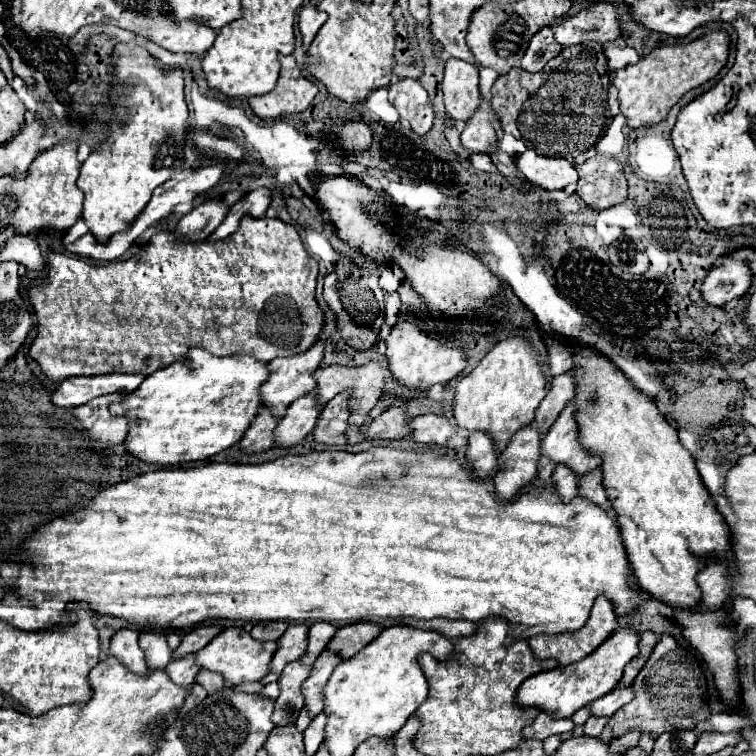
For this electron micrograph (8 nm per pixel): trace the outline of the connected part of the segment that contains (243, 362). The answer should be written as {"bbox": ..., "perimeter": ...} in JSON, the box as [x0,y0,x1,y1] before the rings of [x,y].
{"bbox":[109,348,269,466],"perimeter":[[[193,348],[189,358],[189,364],[175,362],[153,372],[135,392],[109,406],[113,416],[129,420],[125,448],[131,456],[161,466],[205,460],[237,444],[257,416],[259,388],[269,376],[267,364],[243,354],[215,358],[201,348]]]}

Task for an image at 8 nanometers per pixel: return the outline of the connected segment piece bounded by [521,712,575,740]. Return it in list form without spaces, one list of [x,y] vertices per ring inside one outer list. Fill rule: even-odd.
[[[541,712],[535,720],[533,720],[533,724],[529,724],[529,726],[525,726],[523,728],[523,738],[535,738],[535,740],[545,740],[545,738],[549,738],[549,736],[553,736],[553,734],[563,734],[563,732],[571,732],[573,730],[573,720],[571,718],[563,718],[563,720],[555,720],[555,718],[551,718],[549,714],[545,714],[545,712]]]

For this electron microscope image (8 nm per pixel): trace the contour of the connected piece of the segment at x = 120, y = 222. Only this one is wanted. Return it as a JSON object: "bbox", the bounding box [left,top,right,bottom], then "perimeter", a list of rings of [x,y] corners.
{"bbox":[77,44,187,244],"perimeter":[[[117,44],[111,56],[115,64],[115,76],[111,82],[109,98],[115,102],[111,108],[115,112],[117,122],[109,126],[111,136],[101,142],[101,146],[85,160],[81,166],[81,174],[77,178],[77,186],[83,192],[83,220],[89,226],[89,232],[97,242],[105,244],[117,232],[125,232],[133,220],[141,214],[141,210],[151,200],[151,194],[157,186],[161,186],[169,174],[181,168],[183,164],[183,144],[185,144],[185,122],[187,122],[187,102],[183,96],[183,72],[177,70],[159,70],[153,64],[153,58],[145,48],[135,44]]]}

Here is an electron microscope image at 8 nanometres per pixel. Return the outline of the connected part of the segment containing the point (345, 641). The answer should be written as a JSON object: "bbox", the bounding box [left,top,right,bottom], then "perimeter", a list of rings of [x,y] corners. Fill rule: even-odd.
{"bbox":[327,622,381,660],"perimeter":[[[373,622],[349,624],[335,632],[335,636],[327,644],[327,648],[331,652],[335,652],[337,656],[341,656],[343,660],[347,660],[347,658],[355,656],[361,648],[365,648],[379,632],[381,632],[381,626],[377,626]]]}

